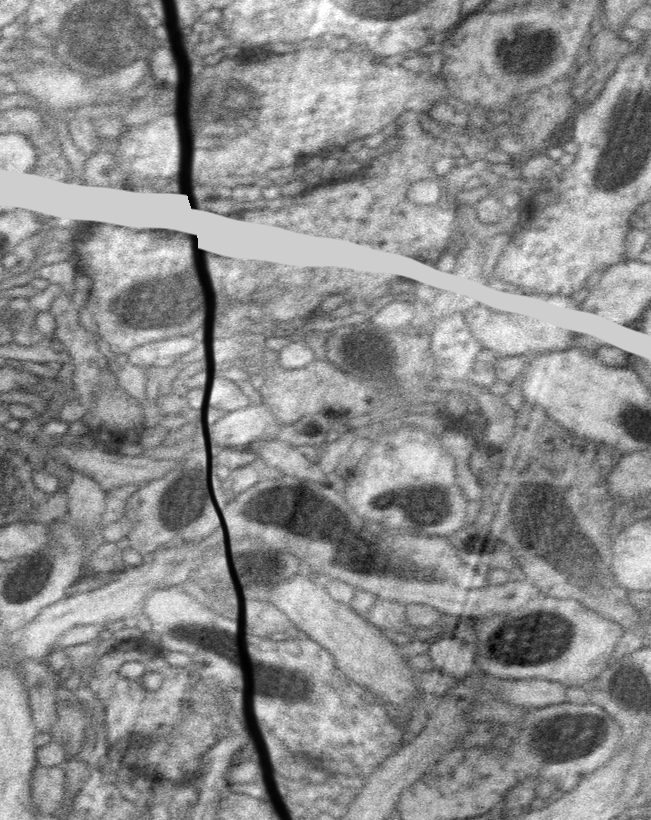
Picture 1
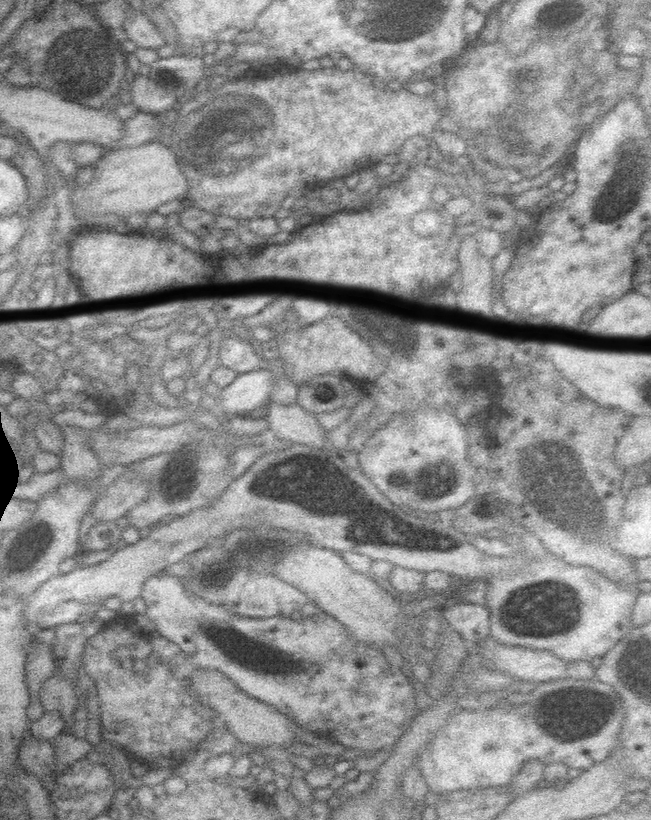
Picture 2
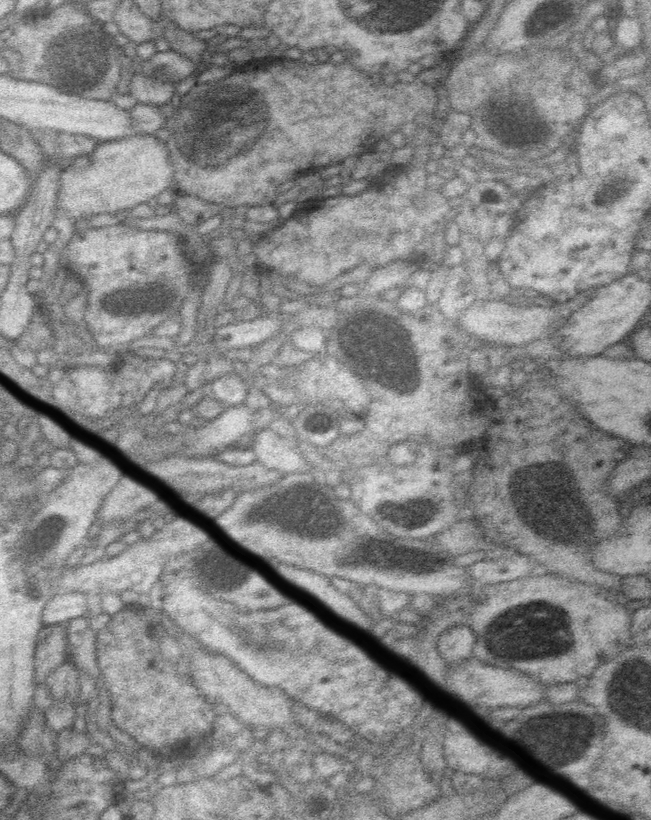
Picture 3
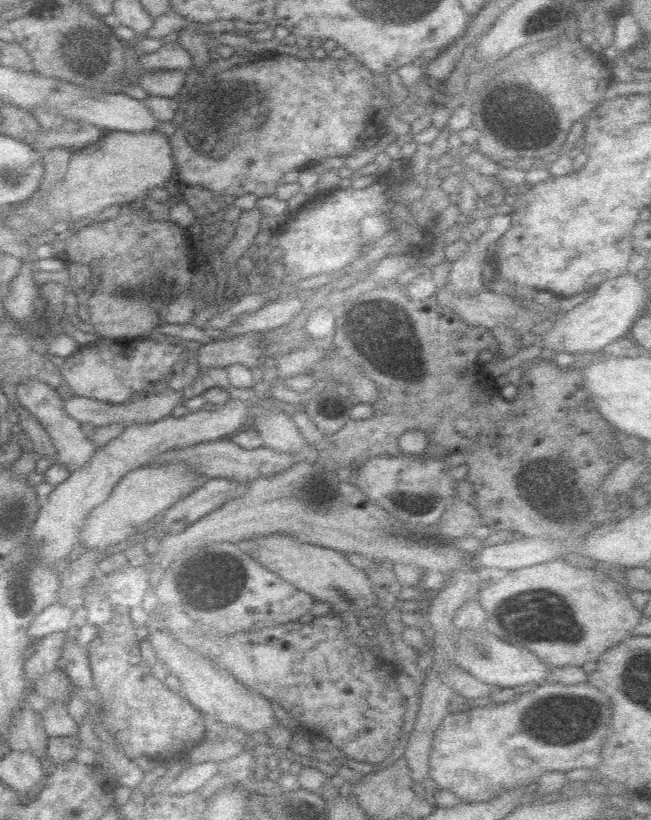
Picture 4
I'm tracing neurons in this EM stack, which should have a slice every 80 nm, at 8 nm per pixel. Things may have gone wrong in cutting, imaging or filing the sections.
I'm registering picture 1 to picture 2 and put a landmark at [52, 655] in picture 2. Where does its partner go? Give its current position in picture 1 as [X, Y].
[60, 677]

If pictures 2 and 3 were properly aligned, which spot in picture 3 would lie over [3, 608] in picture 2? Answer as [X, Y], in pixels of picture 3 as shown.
[12, 605]

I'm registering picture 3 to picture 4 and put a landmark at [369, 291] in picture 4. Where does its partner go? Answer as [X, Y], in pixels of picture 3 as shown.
[364, 298]

